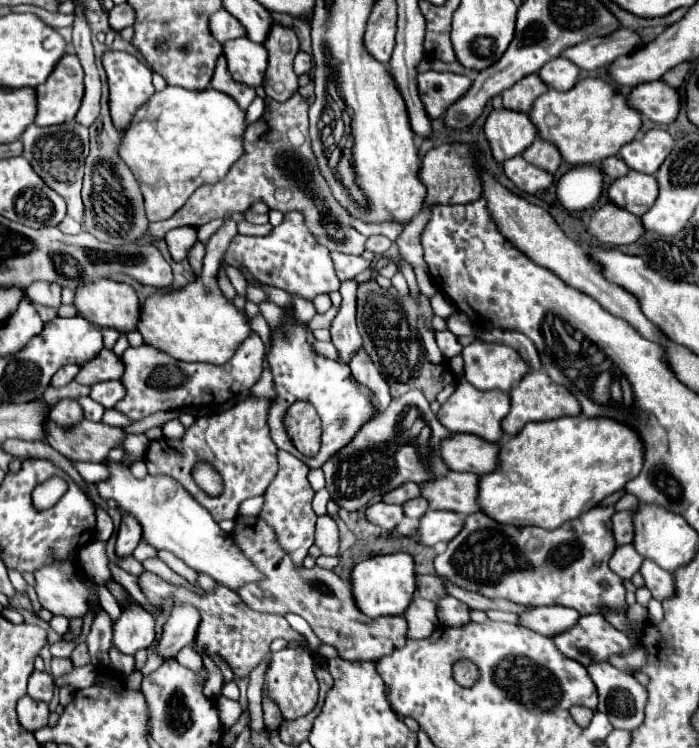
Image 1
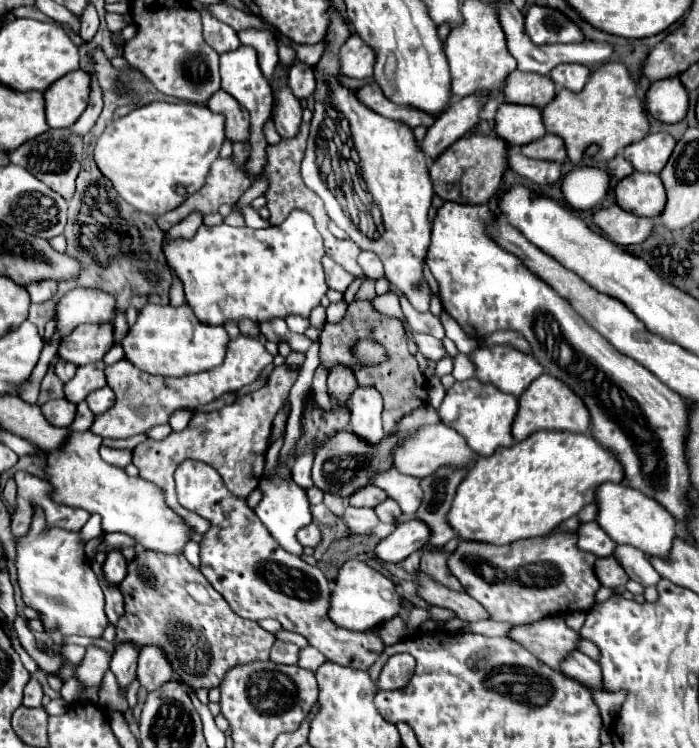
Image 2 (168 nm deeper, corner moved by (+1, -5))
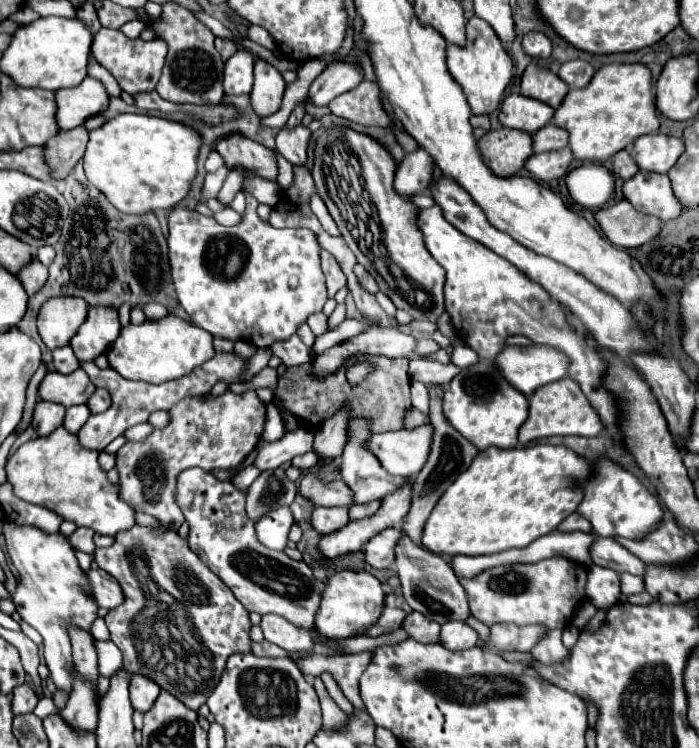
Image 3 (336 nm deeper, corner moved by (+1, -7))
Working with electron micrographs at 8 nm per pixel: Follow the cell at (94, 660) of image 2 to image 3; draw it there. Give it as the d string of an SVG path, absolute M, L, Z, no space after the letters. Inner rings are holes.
M74 672L76 676L76 692L72 692L72 696L68 698L66 708L60 712L62 720L80 730L80 732L94 732L96 730L96 696L90 684L84 684L84 680L80 680L80 674Z

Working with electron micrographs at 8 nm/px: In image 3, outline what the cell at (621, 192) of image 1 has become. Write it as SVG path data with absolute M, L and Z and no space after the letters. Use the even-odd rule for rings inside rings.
M638 172L622 186L624 198L640 212L668 222L682 214L680 200L674 196L670 178L656 172Z

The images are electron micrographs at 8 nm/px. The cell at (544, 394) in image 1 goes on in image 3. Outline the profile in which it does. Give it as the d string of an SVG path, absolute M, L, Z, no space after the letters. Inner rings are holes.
M572 378L558 380L556 384L546 384L544 388L538 388L528 400L530 414L520 428L520 444L528 444L532 440L550 436L598 436L604 430L598 412L592 408L592 404Z

